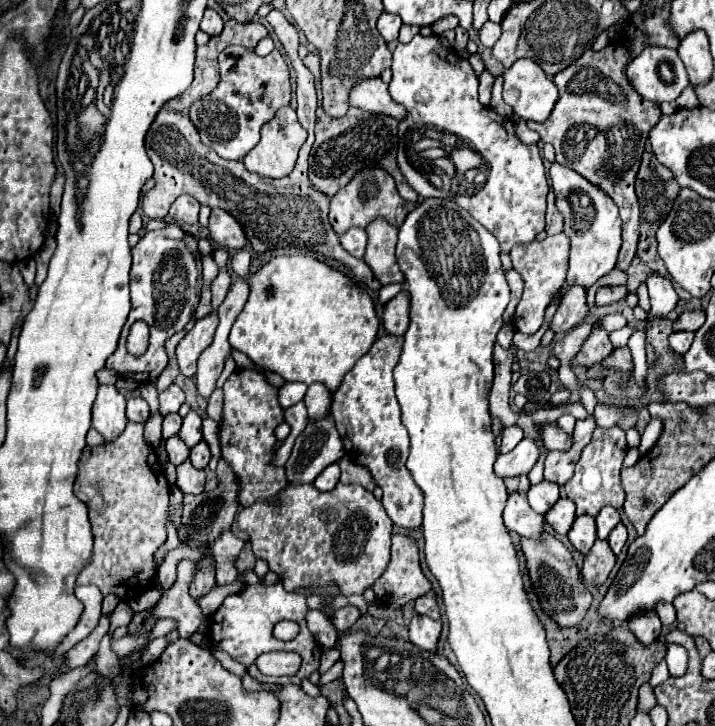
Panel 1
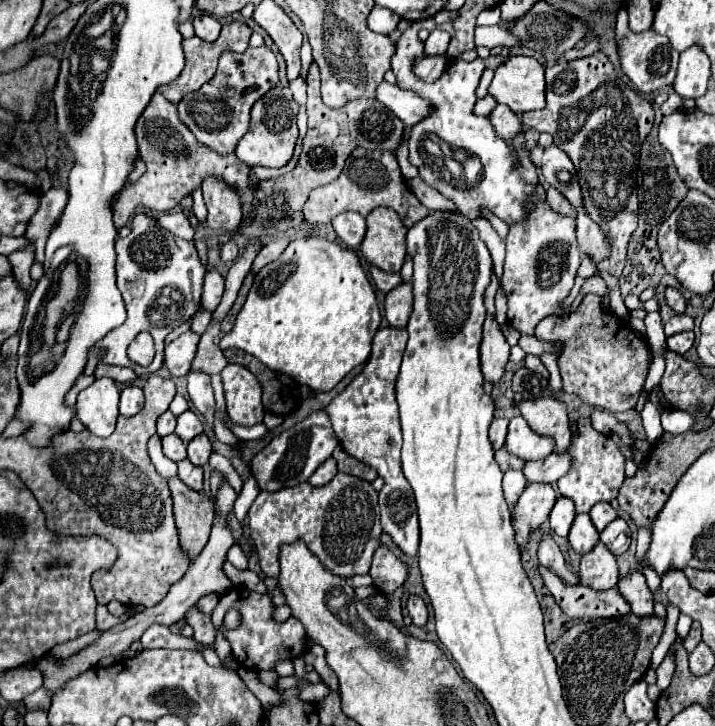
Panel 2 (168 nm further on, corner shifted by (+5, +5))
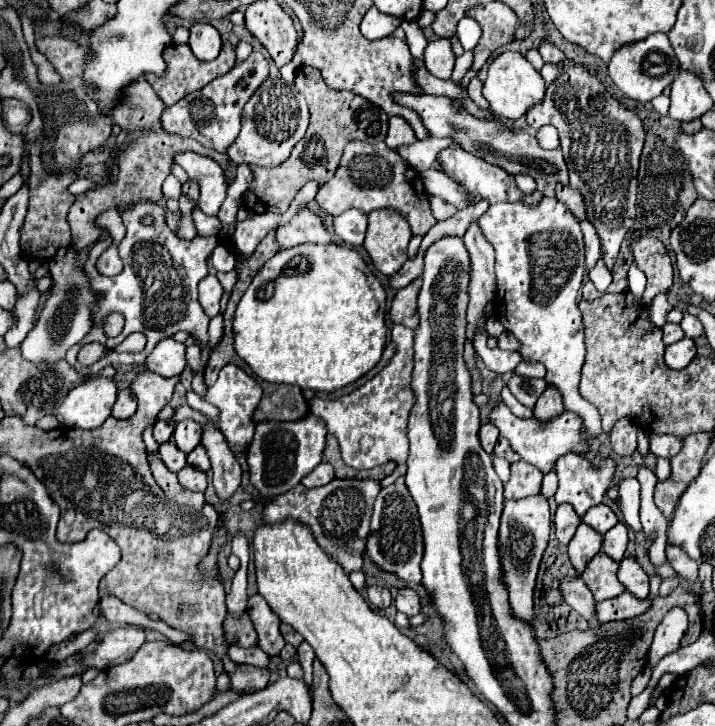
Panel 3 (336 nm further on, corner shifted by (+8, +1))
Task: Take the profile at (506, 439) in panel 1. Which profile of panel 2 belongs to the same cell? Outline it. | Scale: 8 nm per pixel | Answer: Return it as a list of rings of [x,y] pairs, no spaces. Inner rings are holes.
[[[493,419],[491,427],[489,427],[489,439],[491,439],[491,445],[493,445],[493,449],[495,449],[495,451],[497,451],[499,447],[503,447],[503,445],[505,445],[507,425],[509,425],[509,421],[507,421],[507,419]]]

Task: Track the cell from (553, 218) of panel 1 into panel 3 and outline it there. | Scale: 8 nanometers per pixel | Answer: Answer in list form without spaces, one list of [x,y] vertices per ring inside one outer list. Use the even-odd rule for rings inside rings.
[[[556,185],[556,199],[564,203],[578,221],[586,219],[586,207],[584,207],[582,197],[576,193],[576,189],[566,187],[566,185]]]

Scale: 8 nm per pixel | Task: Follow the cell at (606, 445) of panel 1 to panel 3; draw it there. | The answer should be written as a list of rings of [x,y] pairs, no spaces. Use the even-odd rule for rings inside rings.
[[[576,453],[562,455],[556,461],[556,473],[558,473],[558,491],[554,495],[556,503],[570,503],[574,507],[574,511],[582,517],[592,505],[600,505],[602,503],[606,491],[612,485],[614,471],[616,471],[616,461],[612,457],[600,459],[598,465],[594,465],[586,457],[576,455]]]

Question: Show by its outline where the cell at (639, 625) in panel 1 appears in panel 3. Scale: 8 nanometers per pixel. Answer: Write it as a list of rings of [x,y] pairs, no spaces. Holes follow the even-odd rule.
[[[626,557],[620,561],[620,571],[618,571],[618,579],[624,585],[624,589],[632,595],[636,595],[638,599],[646,599],[648,597],[648,575],[642,571],[642,567],[636,563],[634,557]]]

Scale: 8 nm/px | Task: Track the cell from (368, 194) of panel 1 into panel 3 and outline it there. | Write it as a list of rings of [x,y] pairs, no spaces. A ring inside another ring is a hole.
[[[350,141],[344,149],[336,175],[318,189],[316,203],[324,213],[334,217],[346,209],[360,209],[364,213],[374,209],[394,209],[404,215],[412,233],[422,237],[436,223],[428,205],[428,197],[430,193],[424,189],[420,175],[408,167],[396,151],[388,149],[386,143],[370,145],[362,141]]]

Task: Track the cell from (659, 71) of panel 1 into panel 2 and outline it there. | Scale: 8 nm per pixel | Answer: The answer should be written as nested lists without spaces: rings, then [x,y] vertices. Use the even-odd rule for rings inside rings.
[[[621,9],[617,13],[617,27],[615,27],[615,41],[619,49],[619,61],[621,71],[629,77],[629,81],[637,87],[639,93],[651,93],[655,89],[661,89],[665,85],[671,85],[675,79],[677,63],[679,63],[679,51],[675,51],[667,37],[655,33],[653,29],[633,33],[627,27],[627,9]]]

